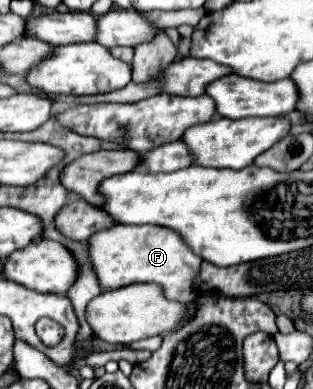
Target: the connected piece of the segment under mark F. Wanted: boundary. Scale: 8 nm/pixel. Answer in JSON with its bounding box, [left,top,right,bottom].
[88,224,202,304]

